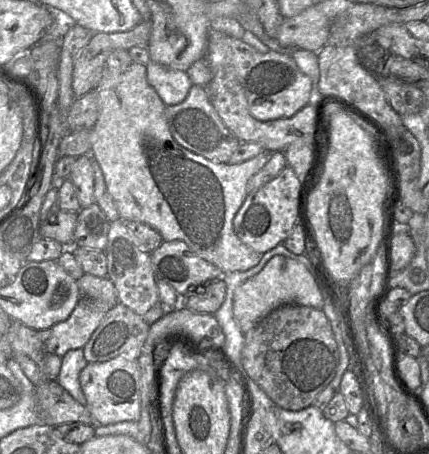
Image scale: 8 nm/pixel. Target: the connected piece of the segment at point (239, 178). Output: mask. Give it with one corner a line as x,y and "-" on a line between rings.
133,62
130,67
123,72
118,70
108,70
107,67
105,67
102,77
95,87
98,97
98,118
91,133
90,155
98,162
102,170
107,190
114,201
120,219
123,221
137,221
152,227
161,235
163,241
165,242
184,242
194,253
215,265
224,273
246,271
256,266
260,262
263,254
245,245
238,238
234,231
233,219
248,195
247,183
249,179
265,166
269,160
270,154
273,152
264,151
258,156
244,162
229,164
210,161
203,156
197,155
192,151
185,149
179,145
171,135
165,116
166,105
160,99
154,88
148,83
146,69
146,65
137,62

